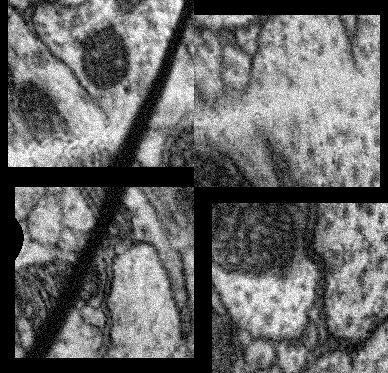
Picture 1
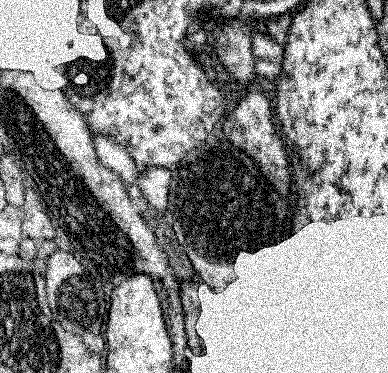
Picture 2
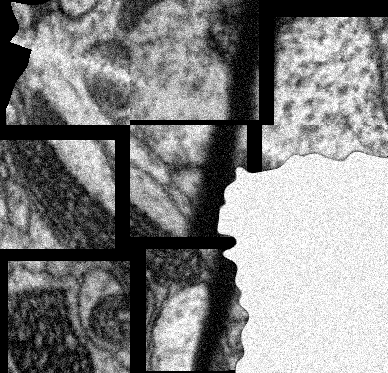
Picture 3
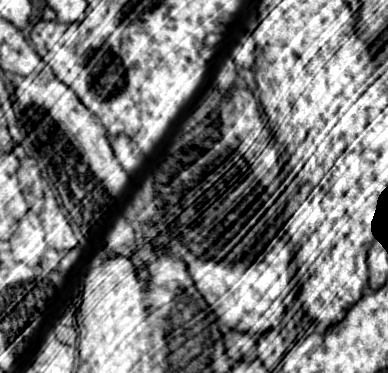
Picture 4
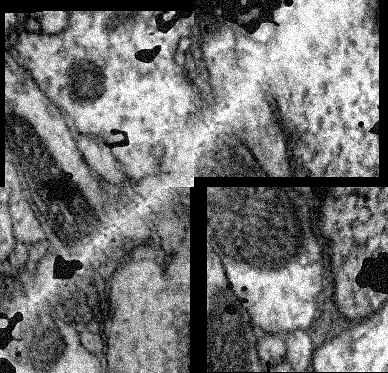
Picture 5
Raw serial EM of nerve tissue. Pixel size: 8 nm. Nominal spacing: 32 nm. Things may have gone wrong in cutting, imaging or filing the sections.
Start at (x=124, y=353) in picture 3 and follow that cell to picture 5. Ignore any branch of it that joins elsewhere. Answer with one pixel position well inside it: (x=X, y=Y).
(x=93, y=343)

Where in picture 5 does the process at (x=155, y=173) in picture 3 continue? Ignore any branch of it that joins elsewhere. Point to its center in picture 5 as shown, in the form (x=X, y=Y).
(x=96, y=153)

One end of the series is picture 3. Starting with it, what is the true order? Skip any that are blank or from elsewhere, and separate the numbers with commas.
3, 2, 1, 4, 5

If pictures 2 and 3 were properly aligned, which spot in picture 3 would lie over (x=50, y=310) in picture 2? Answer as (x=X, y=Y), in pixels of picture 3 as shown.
(x=82, y=328)

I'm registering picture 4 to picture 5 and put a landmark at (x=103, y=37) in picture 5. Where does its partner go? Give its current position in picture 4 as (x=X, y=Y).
(x=118, y=26)

